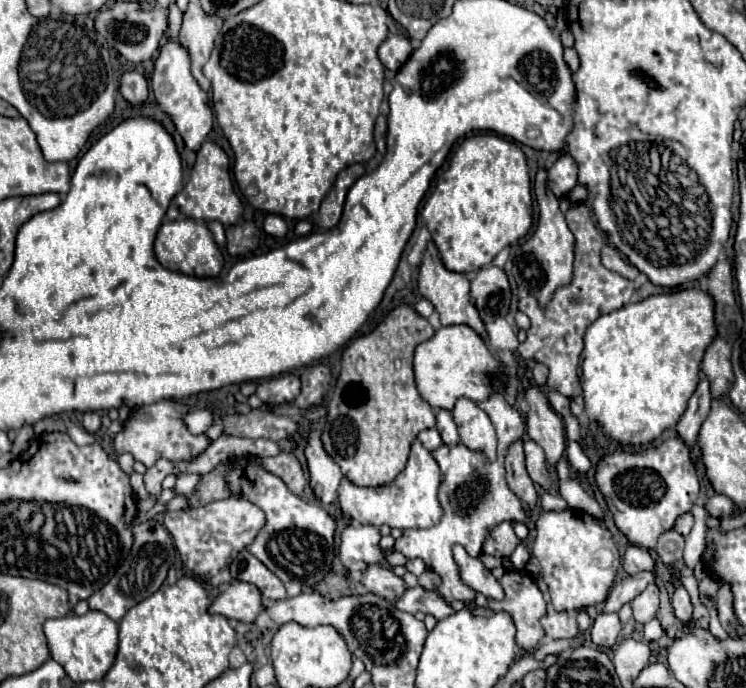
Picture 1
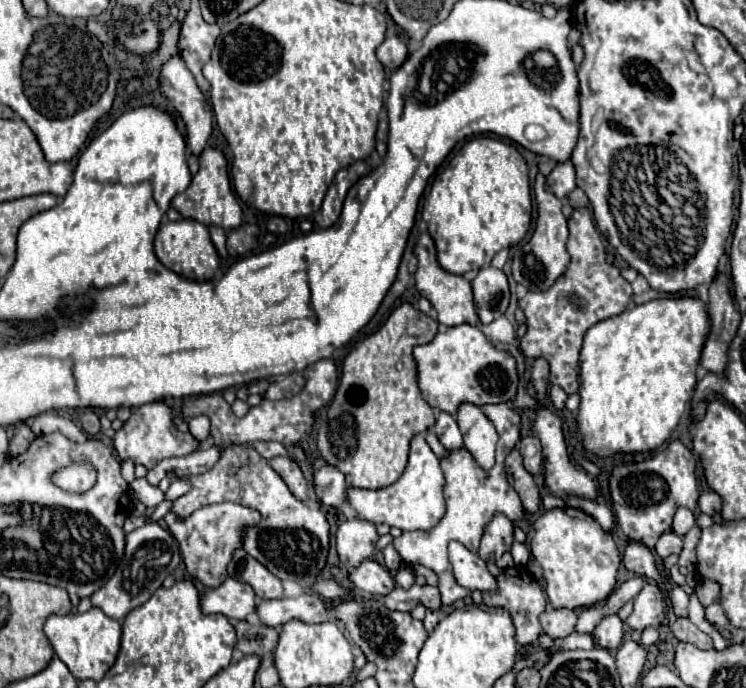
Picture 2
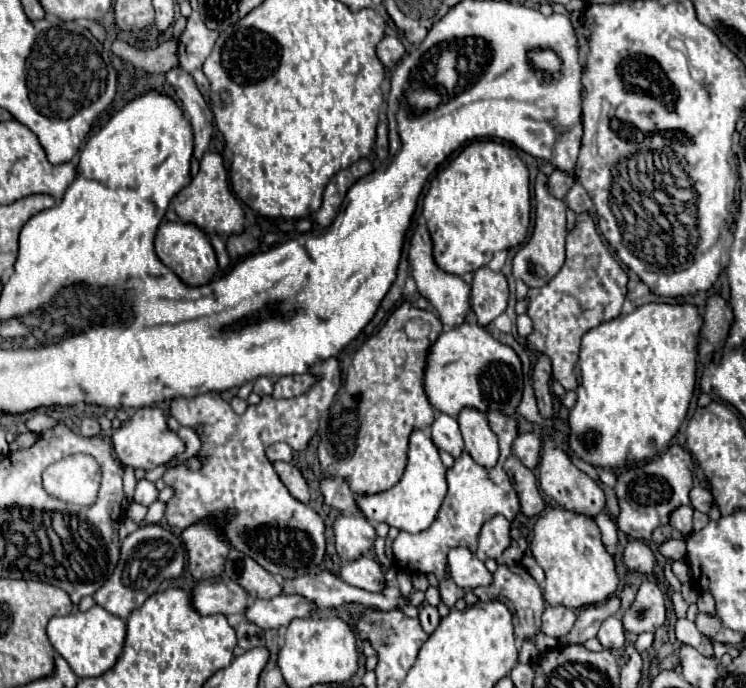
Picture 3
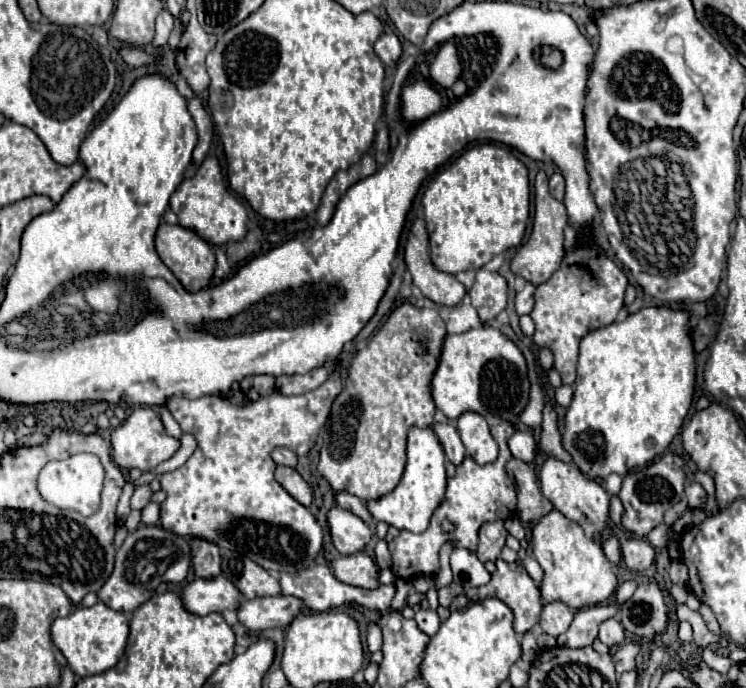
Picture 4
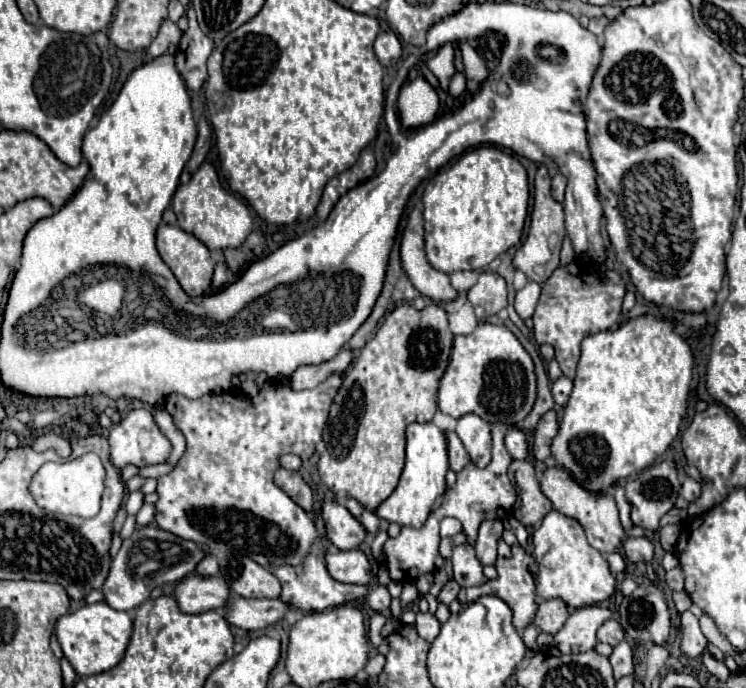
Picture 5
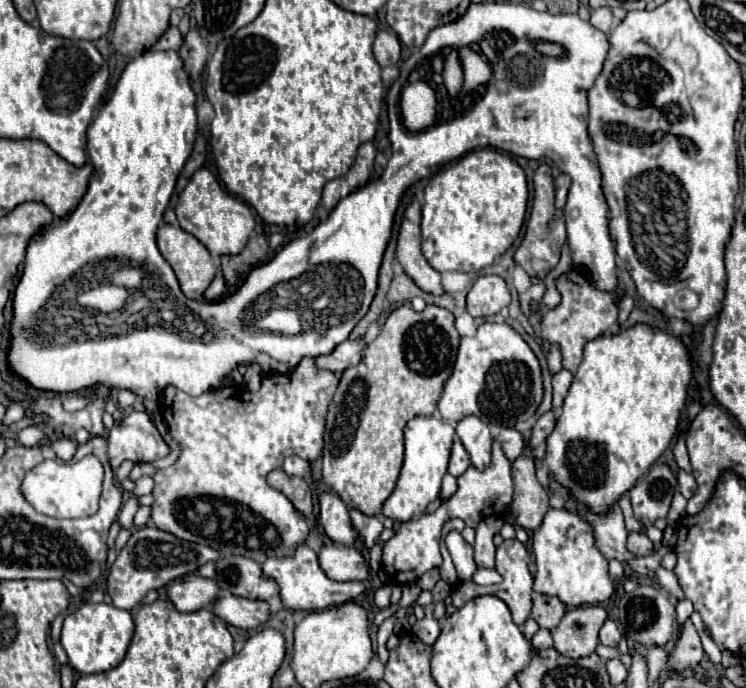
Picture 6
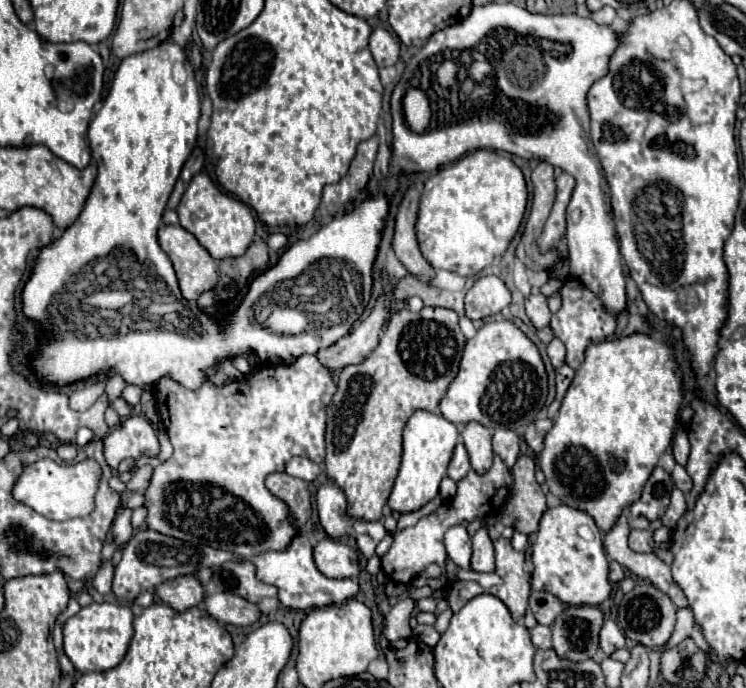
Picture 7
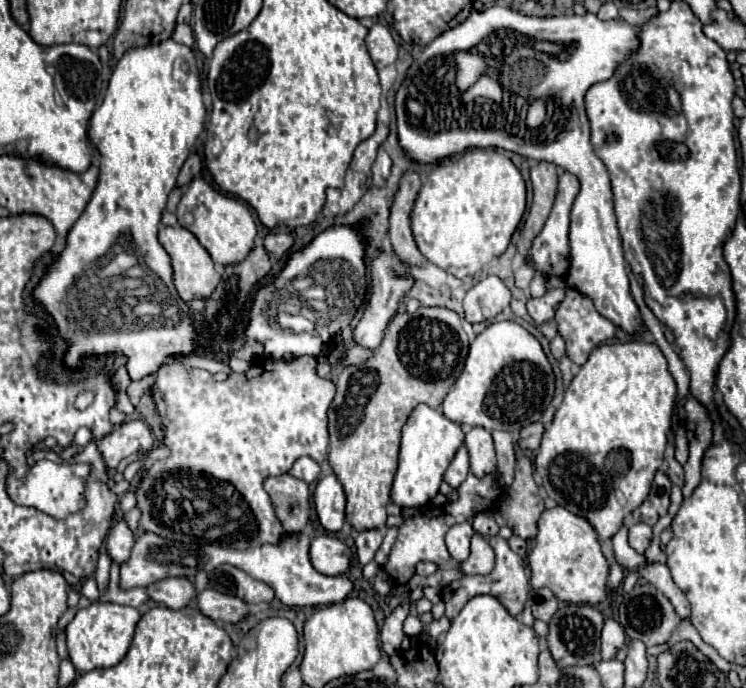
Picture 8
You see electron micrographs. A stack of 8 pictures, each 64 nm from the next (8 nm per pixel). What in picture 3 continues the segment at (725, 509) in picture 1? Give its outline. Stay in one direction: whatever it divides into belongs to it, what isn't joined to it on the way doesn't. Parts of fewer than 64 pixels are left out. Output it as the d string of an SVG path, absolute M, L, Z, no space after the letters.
M694 486L690 490L690 504L692 504L694 510L708 512L710 506L712 506L712 494L710 494L710 490L706 490L702 486Z

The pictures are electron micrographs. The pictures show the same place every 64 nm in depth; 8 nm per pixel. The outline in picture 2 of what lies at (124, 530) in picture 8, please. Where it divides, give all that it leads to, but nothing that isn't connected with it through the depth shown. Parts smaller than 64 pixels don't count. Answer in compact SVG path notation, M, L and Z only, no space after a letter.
M136 478L130 484L130 496L140 500L142 504L146 504L148 508L154 508L164 500L164 492L158 486L150 486L146 482L146 478Z

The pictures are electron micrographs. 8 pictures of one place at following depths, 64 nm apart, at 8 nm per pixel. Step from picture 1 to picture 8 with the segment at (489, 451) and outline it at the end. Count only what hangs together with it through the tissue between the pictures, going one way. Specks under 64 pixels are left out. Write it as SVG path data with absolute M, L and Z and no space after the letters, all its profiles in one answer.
M472 428L466 434L464 444L468 446L468 452L470 452L470 472L476 478L484 478L496 472L496 450L488 430Z

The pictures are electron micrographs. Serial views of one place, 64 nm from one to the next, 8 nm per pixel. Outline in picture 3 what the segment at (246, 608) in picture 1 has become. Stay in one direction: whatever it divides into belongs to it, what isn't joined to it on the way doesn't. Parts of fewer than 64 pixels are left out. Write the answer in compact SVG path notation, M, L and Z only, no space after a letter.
M220 576L214 580L200 580L190 592L192 608L202 614L244 614L248 606L248 594L232 582L230 578Z

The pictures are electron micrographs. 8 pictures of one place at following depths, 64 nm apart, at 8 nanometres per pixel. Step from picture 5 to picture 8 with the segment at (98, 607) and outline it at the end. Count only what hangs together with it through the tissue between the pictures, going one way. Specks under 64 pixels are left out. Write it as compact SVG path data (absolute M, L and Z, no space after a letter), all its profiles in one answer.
M94 602L88 608L80 608L74 620L66 626L68 654L78 672L88 672L94 668L116 666L130 648L134 638L134 628L140 620L140 612L132 606L120 606L112 602Z

